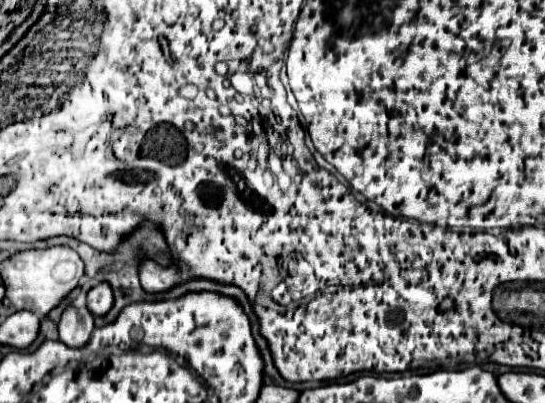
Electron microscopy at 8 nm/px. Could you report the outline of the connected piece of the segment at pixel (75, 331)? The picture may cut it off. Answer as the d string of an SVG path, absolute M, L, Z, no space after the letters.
M67 306L59 320L59 340L67 346L85 346L93 332L93 314L87 308Z

